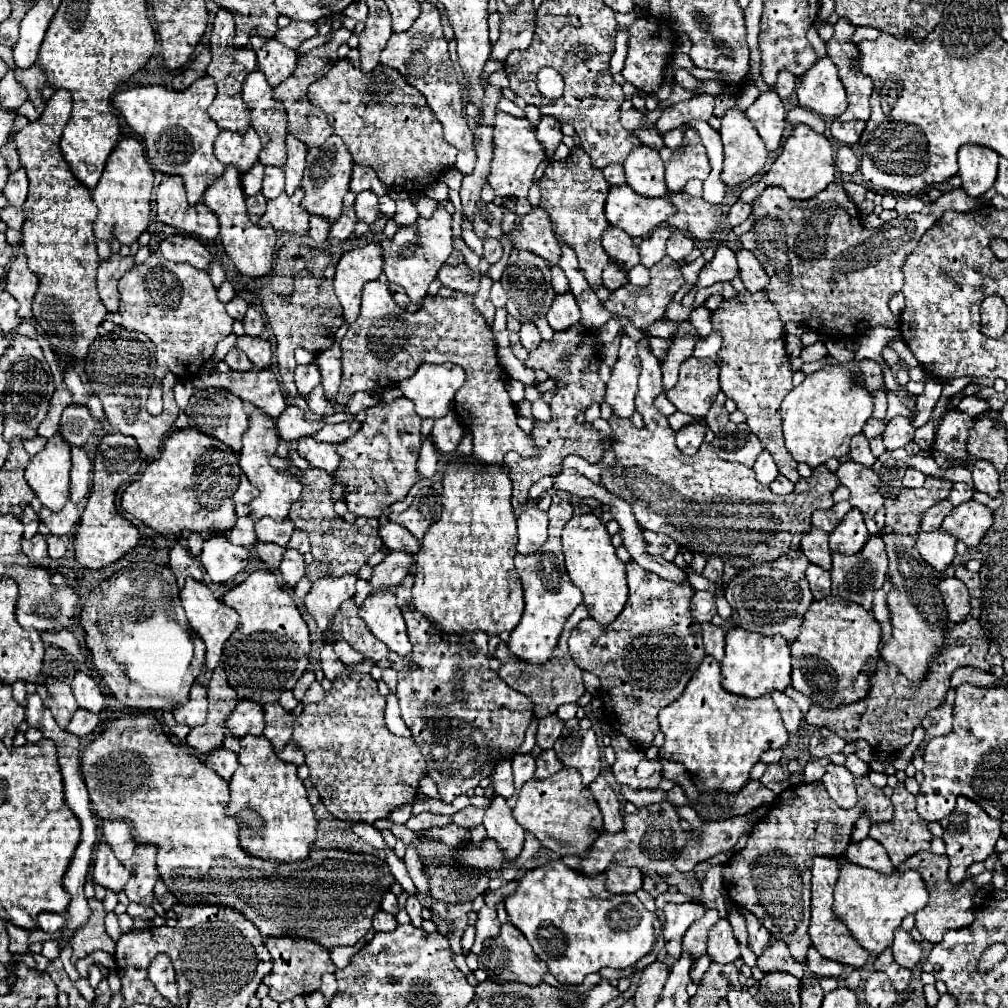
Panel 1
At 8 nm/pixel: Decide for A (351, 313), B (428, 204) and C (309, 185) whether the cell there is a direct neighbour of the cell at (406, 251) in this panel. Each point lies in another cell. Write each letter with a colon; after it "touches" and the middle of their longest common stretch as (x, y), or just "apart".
A: touches (382, 263)
B: touches (430, 215)
C: apart

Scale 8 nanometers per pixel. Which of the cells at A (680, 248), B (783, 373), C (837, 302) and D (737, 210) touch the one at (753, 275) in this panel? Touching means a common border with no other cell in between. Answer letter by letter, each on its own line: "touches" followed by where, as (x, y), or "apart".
A: apart
B: touches (754, 292)
C: touches (759, 261)
D: apart

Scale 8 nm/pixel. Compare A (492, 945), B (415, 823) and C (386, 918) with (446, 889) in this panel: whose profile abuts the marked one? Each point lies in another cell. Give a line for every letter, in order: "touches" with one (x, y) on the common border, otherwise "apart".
A: apart
B: touches (411, 828)
C: apart

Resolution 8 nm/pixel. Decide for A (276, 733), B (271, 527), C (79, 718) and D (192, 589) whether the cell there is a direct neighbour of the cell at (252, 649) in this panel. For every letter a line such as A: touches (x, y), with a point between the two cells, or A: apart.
A: touches (271, 703)
B: apart
C: apart
D: touches (233, 632)

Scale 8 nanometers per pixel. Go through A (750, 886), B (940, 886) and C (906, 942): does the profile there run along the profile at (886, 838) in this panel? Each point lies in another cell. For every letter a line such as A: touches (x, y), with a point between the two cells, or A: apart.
A: touches (892, 817)
B: touches (911, 856)
C: apart

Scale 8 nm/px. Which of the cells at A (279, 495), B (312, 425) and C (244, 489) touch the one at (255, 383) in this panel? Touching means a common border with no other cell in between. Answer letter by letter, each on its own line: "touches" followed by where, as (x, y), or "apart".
A: touches (265, 413)
B: touches (281, 412)
C: apart

